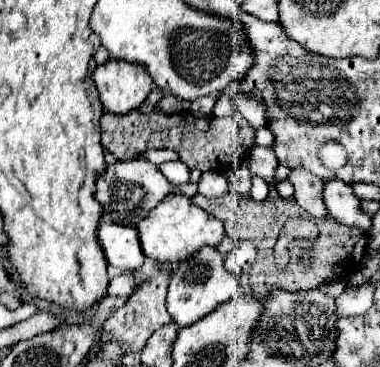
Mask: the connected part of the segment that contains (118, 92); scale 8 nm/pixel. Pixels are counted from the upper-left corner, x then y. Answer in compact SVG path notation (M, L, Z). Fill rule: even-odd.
M108 60L102 66L96 66L92 80L100 92L104 110L112 114L136 110L154 88L154 82L144 68L124 60Z

